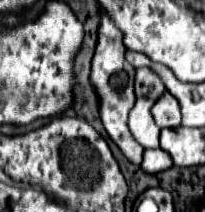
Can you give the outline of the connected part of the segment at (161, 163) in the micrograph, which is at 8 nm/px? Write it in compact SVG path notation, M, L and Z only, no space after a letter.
M146 149L144 151L144 161L142 161L142 169L146 173L160 173L160 171L166 171L168 167L172 167L172 157L162 151L162 149Z

